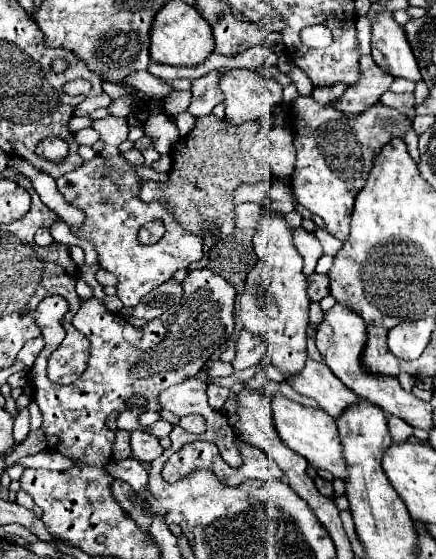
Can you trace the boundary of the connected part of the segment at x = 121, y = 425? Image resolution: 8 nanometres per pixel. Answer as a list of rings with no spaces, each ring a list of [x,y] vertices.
[[[134,409],[120,413],[116,421],[117,429],[124,429],[129,432],[138,430],[149,433],[149,428],[143,427],[138,422],[138,417],[143,412],[145,412],[144,409]]]

